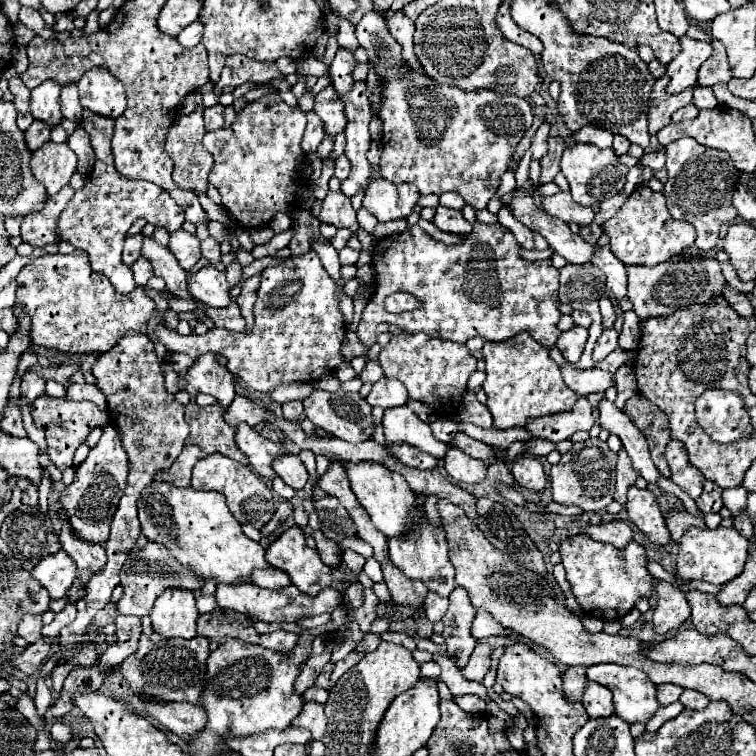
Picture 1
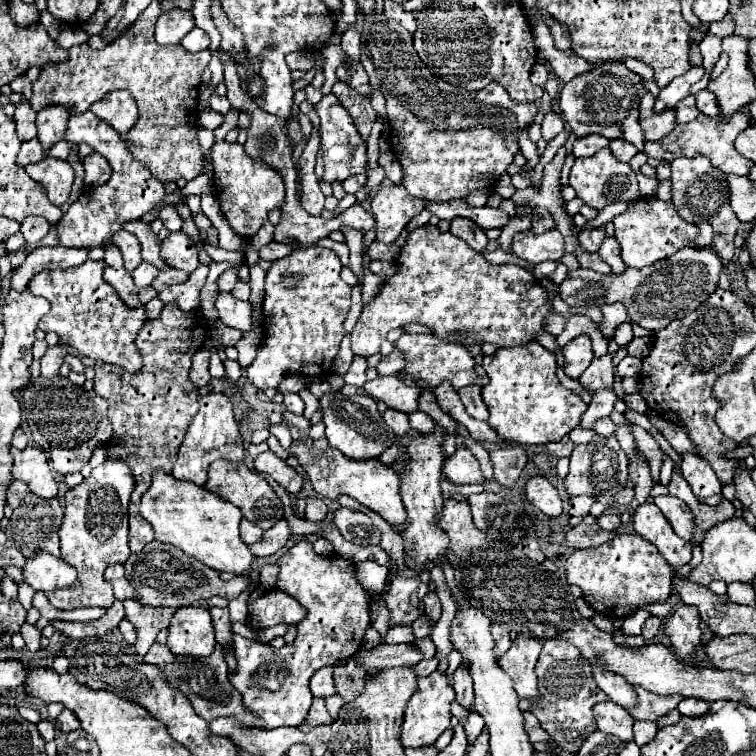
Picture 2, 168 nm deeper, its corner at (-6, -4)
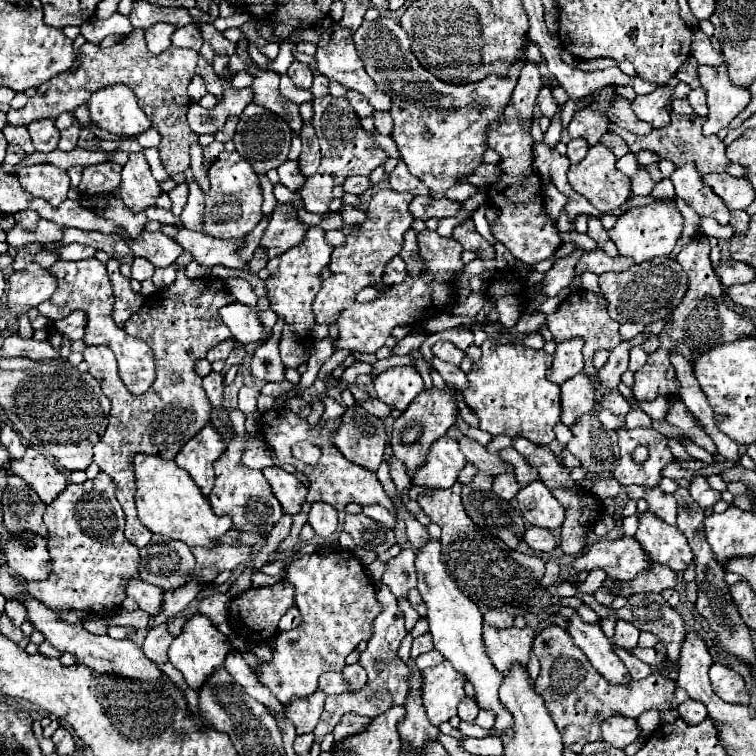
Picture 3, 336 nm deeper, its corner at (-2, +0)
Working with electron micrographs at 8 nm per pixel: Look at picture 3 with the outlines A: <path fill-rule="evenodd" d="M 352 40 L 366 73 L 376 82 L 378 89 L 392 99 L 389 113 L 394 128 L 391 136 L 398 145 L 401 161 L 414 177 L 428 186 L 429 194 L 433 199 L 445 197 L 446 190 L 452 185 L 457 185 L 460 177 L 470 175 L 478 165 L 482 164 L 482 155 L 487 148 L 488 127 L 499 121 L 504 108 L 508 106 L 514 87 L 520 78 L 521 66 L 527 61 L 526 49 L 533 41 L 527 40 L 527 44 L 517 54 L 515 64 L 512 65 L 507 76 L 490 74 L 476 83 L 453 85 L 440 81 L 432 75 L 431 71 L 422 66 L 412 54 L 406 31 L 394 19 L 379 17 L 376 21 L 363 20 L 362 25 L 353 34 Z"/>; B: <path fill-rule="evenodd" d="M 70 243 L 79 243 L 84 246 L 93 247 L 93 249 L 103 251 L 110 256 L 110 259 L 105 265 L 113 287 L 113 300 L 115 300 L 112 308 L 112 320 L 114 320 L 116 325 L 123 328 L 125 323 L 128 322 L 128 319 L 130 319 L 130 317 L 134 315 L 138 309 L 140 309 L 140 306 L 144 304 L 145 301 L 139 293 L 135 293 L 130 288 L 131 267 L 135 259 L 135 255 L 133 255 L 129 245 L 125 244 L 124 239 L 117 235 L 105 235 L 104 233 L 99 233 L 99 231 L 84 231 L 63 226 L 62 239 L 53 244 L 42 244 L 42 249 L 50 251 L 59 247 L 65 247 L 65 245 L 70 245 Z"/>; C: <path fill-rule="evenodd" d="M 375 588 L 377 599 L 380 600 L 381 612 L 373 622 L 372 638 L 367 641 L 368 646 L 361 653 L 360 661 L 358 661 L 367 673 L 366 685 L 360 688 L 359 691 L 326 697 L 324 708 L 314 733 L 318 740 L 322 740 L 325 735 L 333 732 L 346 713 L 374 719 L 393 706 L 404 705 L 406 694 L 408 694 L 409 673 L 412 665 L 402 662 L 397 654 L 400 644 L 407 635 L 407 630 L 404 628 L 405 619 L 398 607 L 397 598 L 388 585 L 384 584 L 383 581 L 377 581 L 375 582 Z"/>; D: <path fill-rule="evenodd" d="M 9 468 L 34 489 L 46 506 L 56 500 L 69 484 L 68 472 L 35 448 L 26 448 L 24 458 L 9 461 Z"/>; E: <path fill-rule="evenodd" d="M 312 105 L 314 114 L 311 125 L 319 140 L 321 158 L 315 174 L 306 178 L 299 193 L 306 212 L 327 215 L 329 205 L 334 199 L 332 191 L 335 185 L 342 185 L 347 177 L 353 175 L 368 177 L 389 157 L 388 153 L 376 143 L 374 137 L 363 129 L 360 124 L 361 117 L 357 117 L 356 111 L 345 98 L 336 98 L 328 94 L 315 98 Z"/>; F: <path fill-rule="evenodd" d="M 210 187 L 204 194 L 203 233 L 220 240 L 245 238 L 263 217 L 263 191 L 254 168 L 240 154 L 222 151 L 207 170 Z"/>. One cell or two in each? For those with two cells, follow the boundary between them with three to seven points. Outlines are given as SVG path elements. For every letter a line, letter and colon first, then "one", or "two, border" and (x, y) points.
A: one
B: two, border (110, 258), (113, 258), (118, 263), (119, 270), (130, 279)
C: one
D: one
E: one
F: one

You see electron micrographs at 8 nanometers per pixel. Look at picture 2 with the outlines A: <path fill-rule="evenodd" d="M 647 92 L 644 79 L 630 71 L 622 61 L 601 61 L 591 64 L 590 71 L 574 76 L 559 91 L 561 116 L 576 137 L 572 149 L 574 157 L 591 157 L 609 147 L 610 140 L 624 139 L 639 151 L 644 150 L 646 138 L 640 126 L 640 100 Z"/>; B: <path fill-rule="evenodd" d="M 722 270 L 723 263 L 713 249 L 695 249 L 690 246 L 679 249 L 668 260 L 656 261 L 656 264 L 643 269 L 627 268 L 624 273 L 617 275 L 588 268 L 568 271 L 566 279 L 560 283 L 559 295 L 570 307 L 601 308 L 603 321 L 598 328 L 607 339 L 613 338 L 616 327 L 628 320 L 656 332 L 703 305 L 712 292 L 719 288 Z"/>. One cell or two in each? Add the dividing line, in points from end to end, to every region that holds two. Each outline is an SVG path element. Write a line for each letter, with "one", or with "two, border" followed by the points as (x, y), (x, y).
A: two, border (578, 138), (596, 132), (609, 140)
B: two, border (600, 307), (618, 301), (624, 305), (629, 319)

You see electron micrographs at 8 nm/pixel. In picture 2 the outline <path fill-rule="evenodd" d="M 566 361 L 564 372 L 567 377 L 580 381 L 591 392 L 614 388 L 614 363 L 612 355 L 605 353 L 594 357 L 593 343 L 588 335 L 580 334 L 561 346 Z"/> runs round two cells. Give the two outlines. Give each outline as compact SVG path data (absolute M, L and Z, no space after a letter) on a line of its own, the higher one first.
M580 334L561 346L561 350L566 361L563 369L565 374L567 377L577 380L594 357L591 338L586 334Z
M605 353L602 357L593 357L588 368L577 380L585 389L591 392L602 389L612 390L614 388L614 363L612 355Z

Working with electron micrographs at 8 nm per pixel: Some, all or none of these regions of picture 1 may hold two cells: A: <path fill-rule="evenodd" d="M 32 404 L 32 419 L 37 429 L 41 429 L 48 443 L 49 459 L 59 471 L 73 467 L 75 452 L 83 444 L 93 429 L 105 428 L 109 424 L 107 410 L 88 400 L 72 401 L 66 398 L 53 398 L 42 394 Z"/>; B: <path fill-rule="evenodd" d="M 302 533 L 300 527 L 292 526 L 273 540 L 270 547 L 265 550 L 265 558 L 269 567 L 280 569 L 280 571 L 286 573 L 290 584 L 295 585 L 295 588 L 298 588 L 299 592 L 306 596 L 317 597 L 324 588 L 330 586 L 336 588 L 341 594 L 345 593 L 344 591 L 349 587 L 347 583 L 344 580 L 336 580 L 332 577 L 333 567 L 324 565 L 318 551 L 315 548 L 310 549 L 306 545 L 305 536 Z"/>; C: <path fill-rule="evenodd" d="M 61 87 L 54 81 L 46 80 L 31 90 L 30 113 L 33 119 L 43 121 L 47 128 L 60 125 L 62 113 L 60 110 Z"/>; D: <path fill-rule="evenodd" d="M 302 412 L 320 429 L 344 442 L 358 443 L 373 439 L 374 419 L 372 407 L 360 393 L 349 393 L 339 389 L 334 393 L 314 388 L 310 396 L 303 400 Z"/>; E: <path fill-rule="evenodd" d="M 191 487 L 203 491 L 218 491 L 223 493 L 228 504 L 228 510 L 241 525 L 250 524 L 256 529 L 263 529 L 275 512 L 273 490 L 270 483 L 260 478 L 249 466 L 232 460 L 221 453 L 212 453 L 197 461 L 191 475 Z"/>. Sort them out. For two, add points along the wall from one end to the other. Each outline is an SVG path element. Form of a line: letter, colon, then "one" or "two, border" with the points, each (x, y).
A: one
B: one
C: one
D: one
E: one

